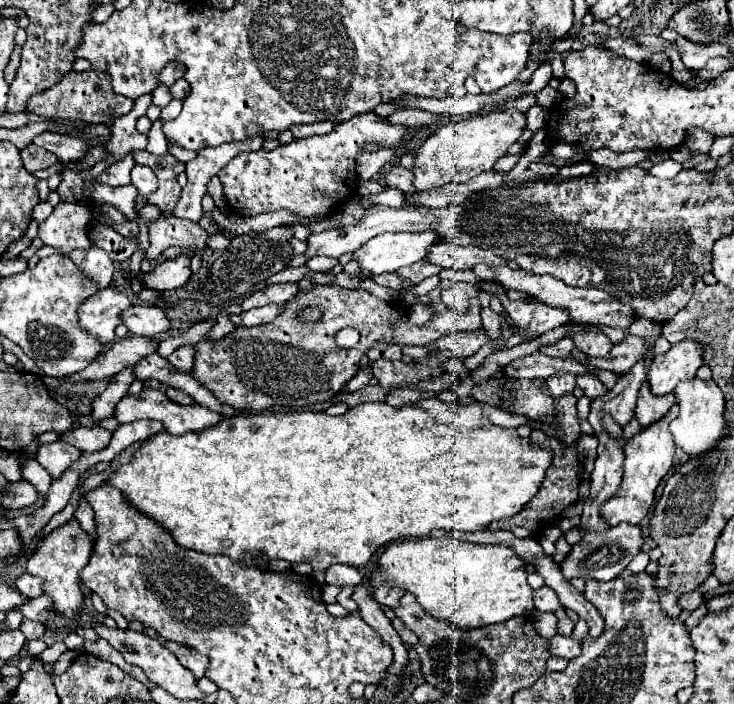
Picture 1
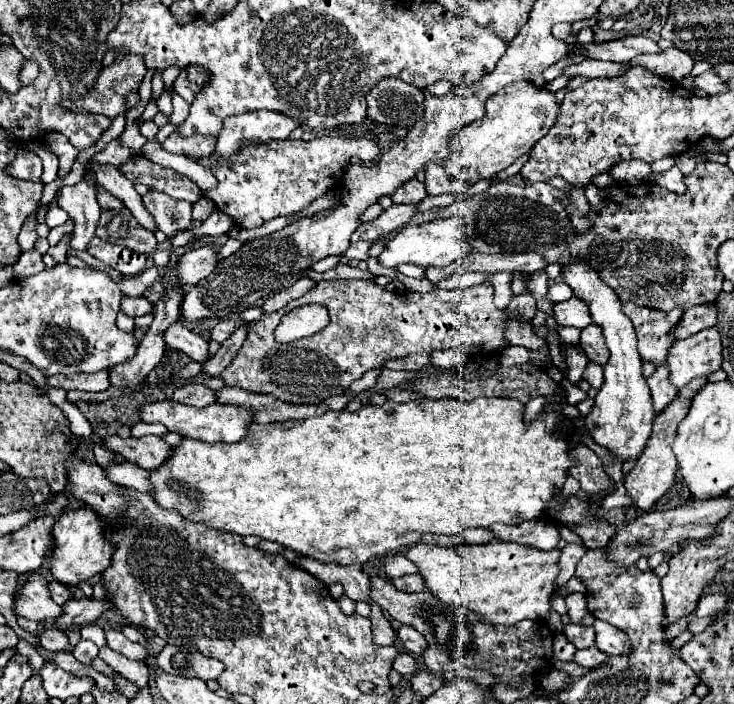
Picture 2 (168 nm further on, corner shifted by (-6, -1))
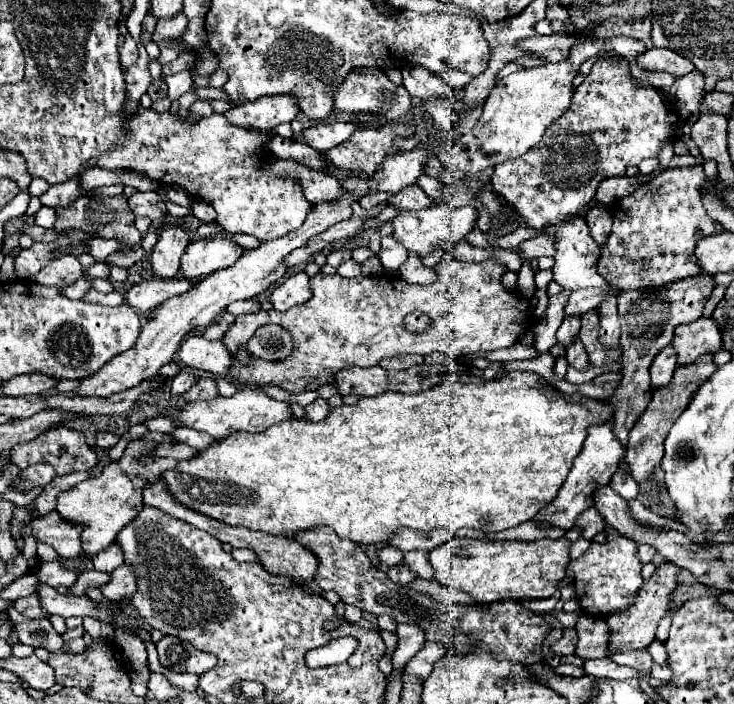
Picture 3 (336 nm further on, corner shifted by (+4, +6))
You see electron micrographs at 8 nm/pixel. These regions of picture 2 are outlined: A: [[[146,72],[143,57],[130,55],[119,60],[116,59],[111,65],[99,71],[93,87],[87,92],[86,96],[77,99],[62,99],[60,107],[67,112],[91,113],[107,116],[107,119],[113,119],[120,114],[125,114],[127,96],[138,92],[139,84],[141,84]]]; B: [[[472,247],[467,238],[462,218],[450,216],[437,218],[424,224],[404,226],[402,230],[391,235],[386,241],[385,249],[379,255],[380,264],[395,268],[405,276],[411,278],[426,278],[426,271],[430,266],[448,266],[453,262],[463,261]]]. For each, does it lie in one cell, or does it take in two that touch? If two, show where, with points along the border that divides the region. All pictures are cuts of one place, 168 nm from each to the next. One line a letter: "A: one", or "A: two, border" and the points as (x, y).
A: one
B: two, border (395, 268), (402, 263), (412, 263), (420, 265), (426, 270)

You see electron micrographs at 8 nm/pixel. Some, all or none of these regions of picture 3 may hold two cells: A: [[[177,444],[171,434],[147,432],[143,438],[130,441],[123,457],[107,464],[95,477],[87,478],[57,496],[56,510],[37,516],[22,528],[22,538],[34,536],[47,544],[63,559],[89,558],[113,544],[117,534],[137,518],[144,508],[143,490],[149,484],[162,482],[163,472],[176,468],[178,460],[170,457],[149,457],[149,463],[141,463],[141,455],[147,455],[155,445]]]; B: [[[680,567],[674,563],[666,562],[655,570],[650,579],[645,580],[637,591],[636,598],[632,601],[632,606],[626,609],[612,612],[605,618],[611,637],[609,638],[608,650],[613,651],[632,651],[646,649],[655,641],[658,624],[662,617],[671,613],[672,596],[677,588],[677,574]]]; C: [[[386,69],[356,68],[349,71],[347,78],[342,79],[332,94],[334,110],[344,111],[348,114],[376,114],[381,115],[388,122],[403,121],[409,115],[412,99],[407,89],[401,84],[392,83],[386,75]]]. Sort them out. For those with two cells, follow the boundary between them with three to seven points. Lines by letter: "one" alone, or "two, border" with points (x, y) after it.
A: two, border (57, 510), (64, 518), (83, 527), (79, 537), (82, 552), (87, 557)
B: one
C: one

